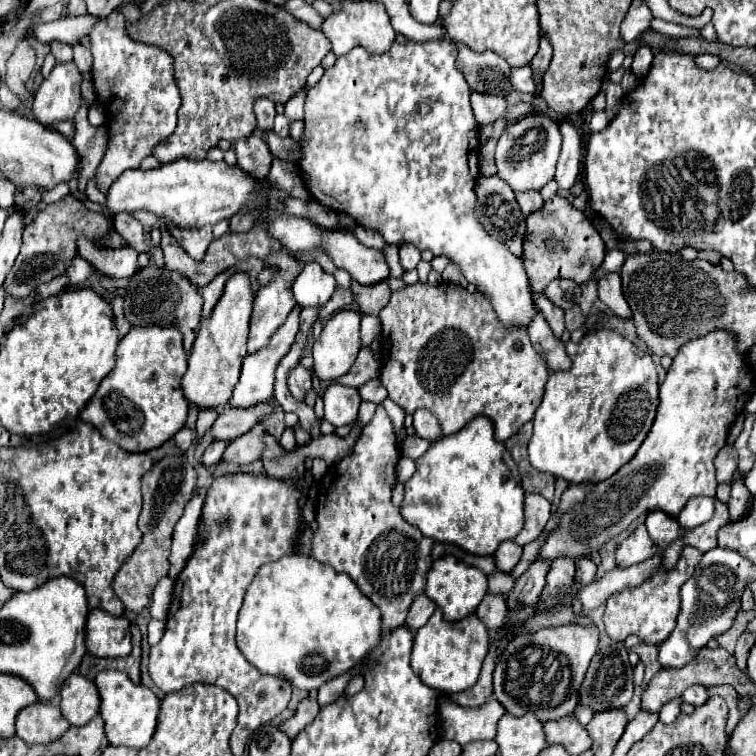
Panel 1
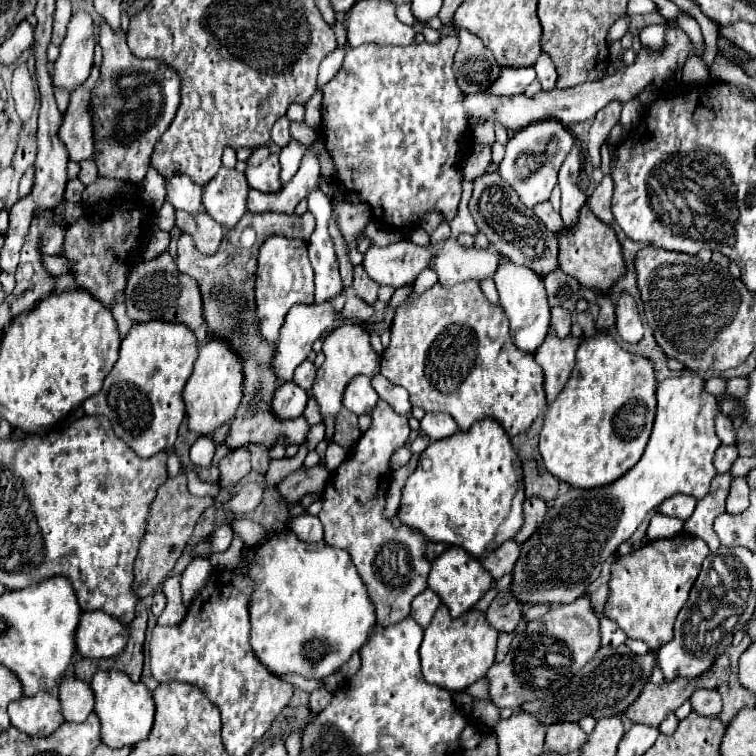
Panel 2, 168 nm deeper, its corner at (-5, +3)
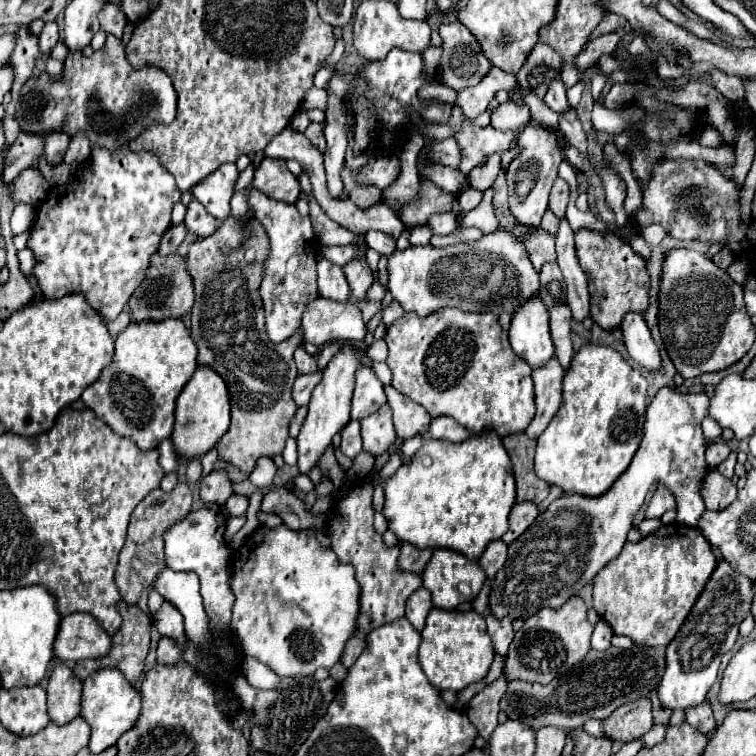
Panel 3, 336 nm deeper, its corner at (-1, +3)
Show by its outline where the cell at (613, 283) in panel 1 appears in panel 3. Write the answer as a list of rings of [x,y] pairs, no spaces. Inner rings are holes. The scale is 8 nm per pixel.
[[[627,313],[621,323],[623,331],[623,343],[631,355],[633,361],[647,369],[659,369],[661,357],[659,349],[651,339],[651,333],[647,329],[647,323],[641,313]]]

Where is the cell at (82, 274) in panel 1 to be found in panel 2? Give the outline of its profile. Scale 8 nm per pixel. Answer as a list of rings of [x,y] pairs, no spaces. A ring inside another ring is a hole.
[[[41,255],[39,257],[43,267],[51,273],[51,275],[65,275],[69,273],[69,261],[65,257],[59,257],[59,255],[53,255],[53,257],[47,257],[47,255]]]

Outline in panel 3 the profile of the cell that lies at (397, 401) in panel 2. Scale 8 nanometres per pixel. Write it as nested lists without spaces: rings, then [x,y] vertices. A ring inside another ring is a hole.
[[[385,385],[385,395],[387,395],[387,405],[393,411],[393,423],[399,437],[409,439],[415,433],[427,431],[427,423],[431,417],[427,415],[427,411],[423,411],[423,407],[401,395],[391,385]]]

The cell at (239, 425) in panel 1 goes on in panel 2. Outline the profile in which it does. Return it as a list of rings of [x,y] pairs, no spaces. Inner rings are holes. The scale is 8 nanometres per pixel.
[[[287,381],[275,391],[271,407],[279,419],[295,419],[303,415],[307,401],[309,401],[309,393],[303,391],[297,383]]]

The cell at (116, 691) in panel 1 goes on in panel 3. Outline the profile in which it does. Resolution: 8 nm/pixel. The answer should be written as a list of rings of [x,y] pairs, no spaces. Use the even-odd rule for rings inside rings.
[[[103,669],[83,681],[83,703],[81,703],[81,717],[91,725],[91,741],[89,749],[93,753],[101,753],[107,747],[115,745],[117,739],[135,727],[141,713],[141,693],[127,683],[121,671]]]

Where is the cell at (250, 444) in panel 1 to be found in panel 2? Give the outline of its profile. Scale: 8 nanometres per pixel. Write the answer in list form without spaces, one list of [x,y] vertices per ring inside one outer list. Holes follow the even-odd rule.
[[[247,447],[231,451],[231,455],[225,455],[219,461],[219,487],[221,489],[231,489],[249,471],[251,471],[251,463],[249,463]]]

